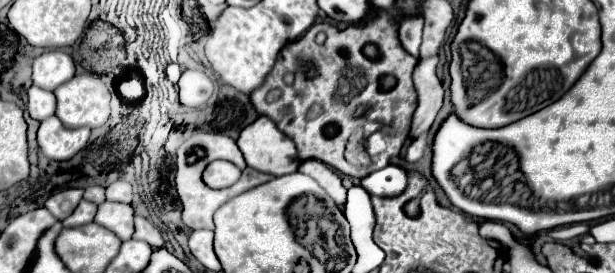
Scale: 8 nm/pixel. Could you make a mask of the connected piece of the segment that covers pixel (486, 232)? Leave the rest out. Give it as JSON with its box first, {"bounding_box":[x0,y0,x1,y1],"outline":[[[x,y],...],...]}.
{"bounding_box":[480,221,516,249],"outline":[[[484,221],[480,225],[480,235],[484,239],[494,239],[494,241],[498,241],[500,245],[504,245],[508,249],[514,247],[514,243],[516,243],[516,239],[512,237],[510,229],[504,223],[496,223],[496,221]]]}

